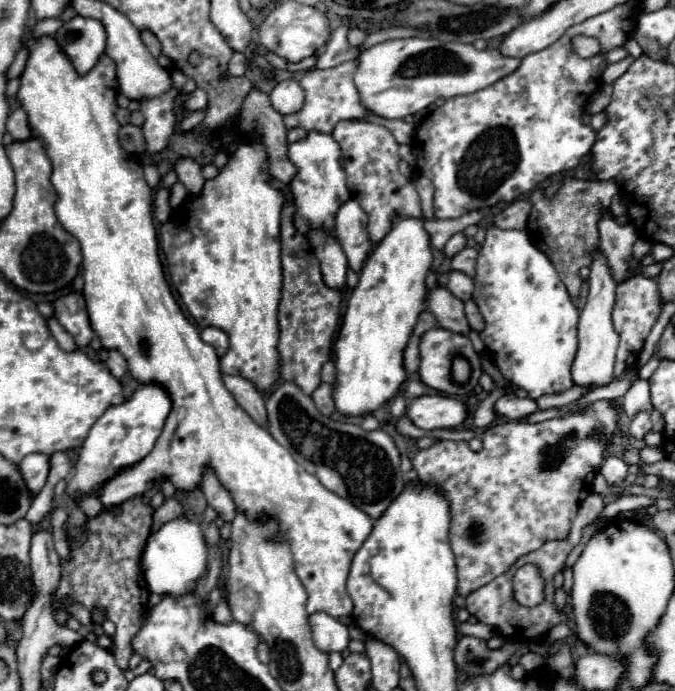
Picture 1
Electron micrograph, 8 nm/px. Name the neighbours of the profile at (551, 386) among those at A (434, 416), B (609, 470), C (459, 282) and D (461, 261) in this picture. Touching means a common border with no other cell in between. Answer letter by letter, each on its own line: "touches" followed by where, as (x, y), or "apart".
A: apart
B: apart
C: touches (473, 287)
D: touches (475, 264)

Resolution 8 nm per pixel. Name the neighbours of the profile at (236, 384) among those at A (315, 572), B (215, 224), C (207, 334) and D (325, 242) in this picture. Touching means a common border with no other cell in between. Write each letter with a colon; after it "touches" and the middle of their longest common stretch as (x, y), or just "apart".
A: touches (240, 406)
B: touches (248, 381)
C: apart
D: apart

